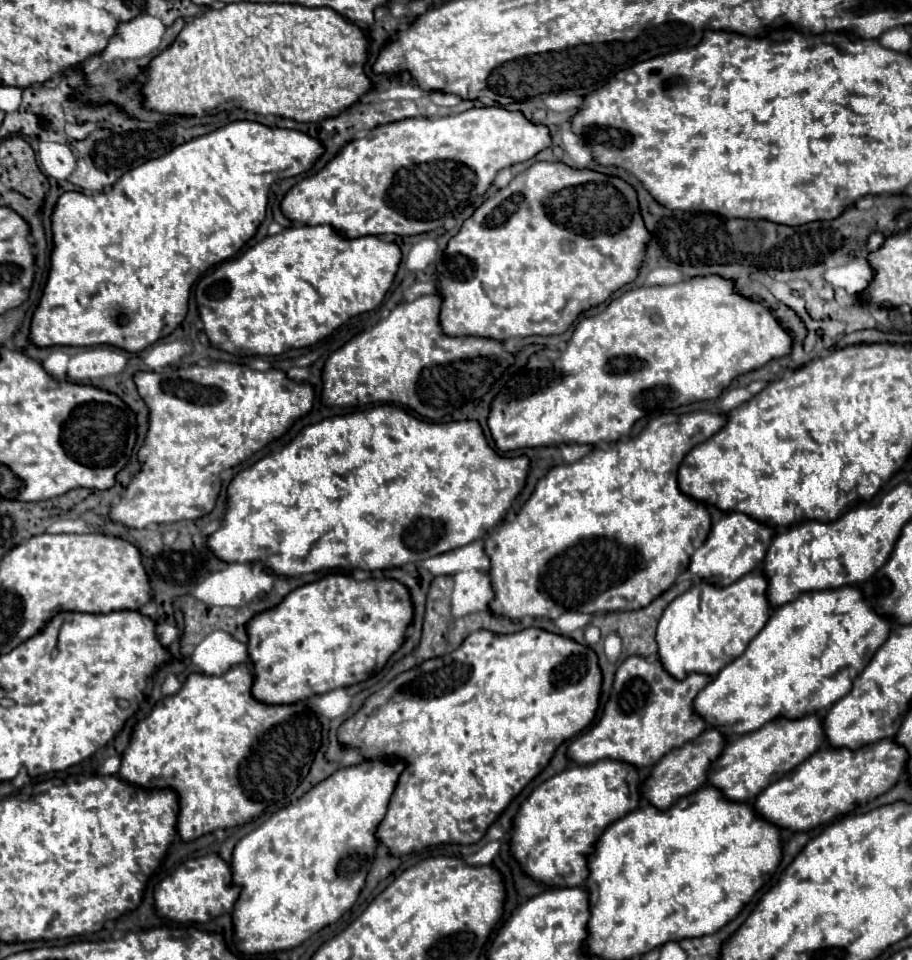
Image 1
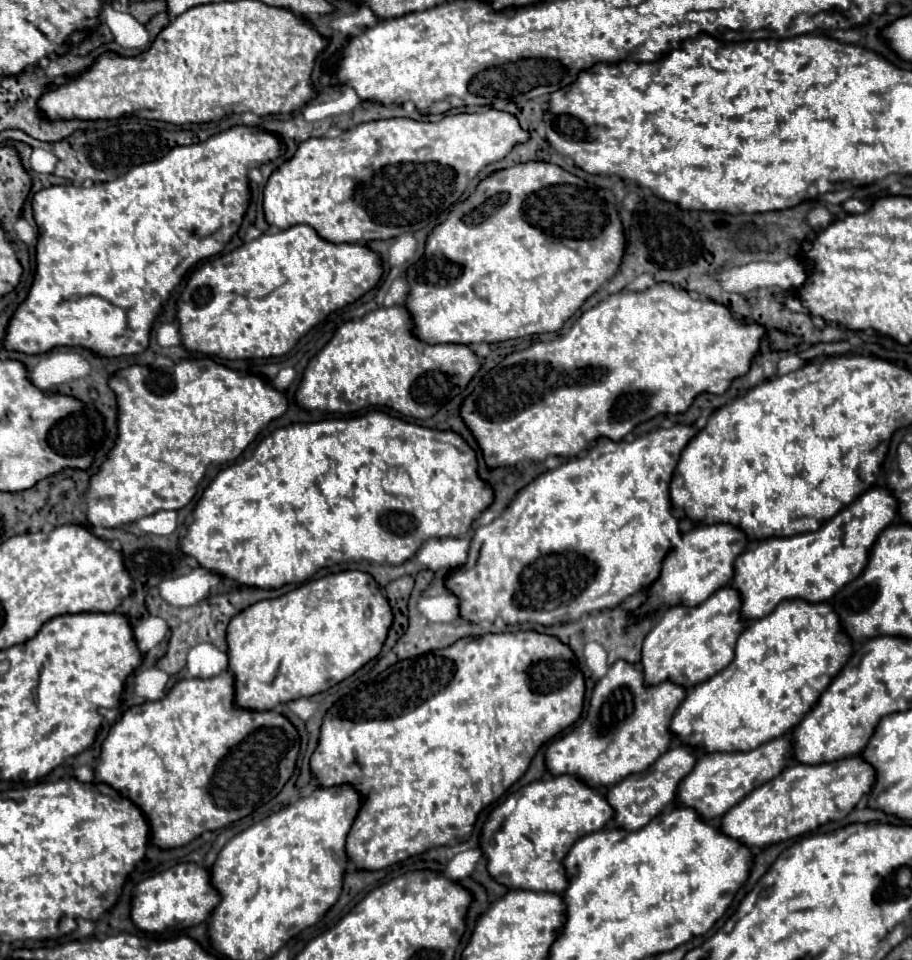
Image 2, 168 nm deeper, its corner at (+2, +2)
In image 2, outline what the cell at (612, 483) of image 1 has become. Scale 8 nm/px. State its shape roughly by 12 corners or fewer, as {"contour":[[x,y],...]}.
{"contour":[[693,425],[599,439],[475,529],[461,619],[557,625],[681,543]]}

